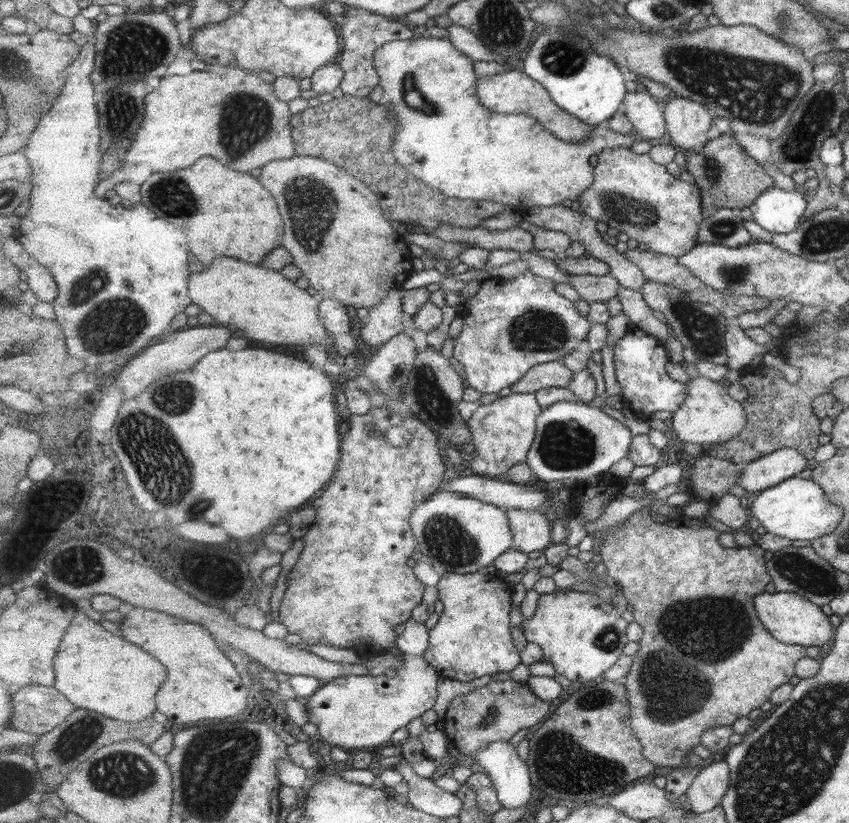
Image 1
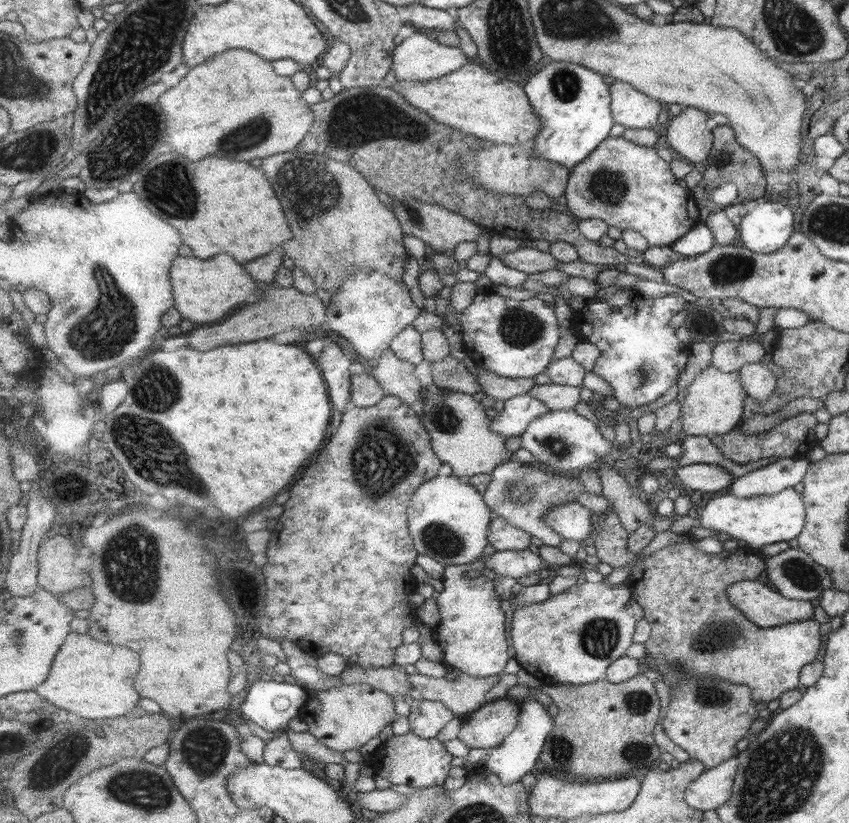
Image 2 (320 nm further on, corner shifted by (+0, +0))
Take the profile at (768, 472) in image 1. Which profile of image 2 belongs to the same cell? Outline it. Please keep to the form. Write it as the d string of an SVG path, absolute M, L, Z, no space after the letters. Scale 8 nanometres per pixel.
M690 464L676 469L677 477L687 487L703 492L717 492L731 486L736 479L722 466L714 464Z

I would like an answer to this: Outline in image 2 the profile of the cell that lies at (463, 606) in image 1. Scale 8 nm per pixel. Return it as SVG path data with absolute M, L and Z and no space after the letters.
M477 560L445 568L444 589L436 598L440 622L433 629L434 639L444 651L443 663L475 678L501 676L509 660L507 616L501 610L501 598L495 592L495 584L483 574L477 578L467 576L471 570L483 572L485 563L485 560Z

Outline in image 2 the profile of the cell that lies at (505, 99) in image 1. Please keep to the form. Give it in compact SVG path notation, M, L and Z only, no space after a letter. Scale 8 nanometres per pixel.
M480 61L466 62L458 71L433 80L397 80L394 87L409 104L426 112L437 122L486 141L520 145L527 140L535 140L542 129L525 86L515 84L513 80L501 80Z

